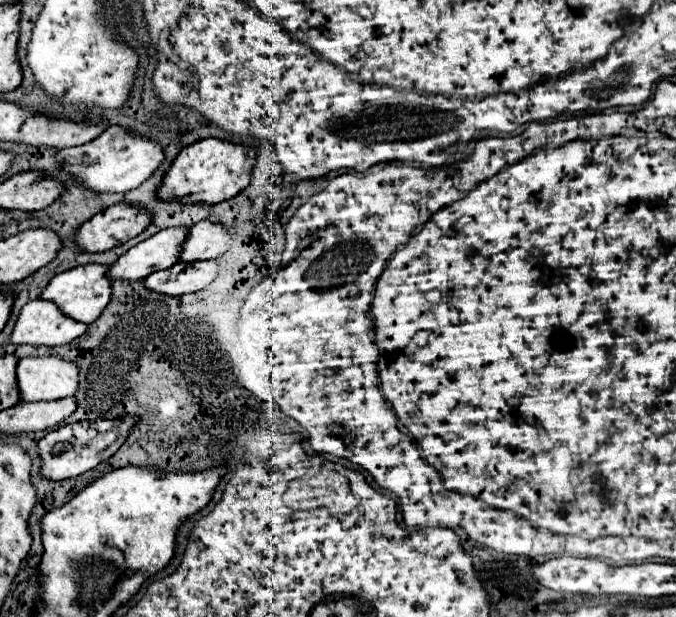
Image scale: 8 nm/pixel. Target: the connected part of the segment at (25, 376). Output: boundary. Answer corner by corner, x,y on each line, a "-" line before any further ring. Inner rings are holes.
29,356
17,366
21,402
59,400
73,396
79,388
79,368
73,360
59,356

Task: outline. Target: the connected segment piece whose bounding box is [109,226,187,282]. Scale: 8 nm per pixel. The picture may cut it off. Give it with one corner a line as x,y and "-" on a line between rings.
187,226
165,228
155,236
139,242
127,254
123,254
109,270
111,278
139,280
149,274
177,264
183,242
187,240

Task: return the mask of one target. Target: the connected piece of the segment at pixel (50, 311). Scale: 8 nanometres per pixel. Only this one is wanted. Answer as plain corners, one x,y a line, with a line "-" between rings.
31,300
23,306
15,330
11,334
13,344
47,344
59,346
81,336
89,326
65,316
51,300

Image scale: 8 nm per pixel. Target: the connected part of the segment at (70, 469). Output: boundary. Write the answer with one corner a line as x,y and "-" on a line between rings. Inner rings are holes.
113,418
113,420
81,420
73,424
65,424
57,430
47,432
39,440
39,456
41,456
41,476
49,480
65,480
79,476
91,468
95,468
99,462
111,458
121,444
127,440
131,428
135,426
137,418

